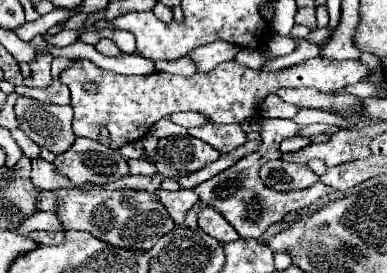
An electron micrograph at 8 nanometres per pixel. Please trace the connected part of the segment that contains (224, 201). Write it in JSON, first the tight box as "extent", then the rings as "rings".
{"extent":[193,119,333,239],"rings":[[[263,119],[261,121],[263,129],[261,129],[261,147],[243,157],[241,161],[237,161],[233,167],[225,169],[223,173],[207,179],[205,183],[197,185],[193,191],[199,195],[199,201],[213,207],[215,211],[219,211],[233,227],[235,231],[241,235],[241,237],[253,237],[253,239],[261,239],[263,231],[281,221],[289,211],[299,211],[299,209],[305,209],[309,207],[311,203],[315,203],[319,197],[325,197],[329,193],[333,193],[333,189],[327,189],[327,185],[323,183],[315,183],[313,187],[309,189],[301,189],[301,191],[287,191],[287,193],[279,193],[279,191],[273,191],[273,189],[267,189],[261,181],[259,181],[259,167],[265,162],[274,159],[280,159],[278,156],[279,143],[285,139],[285,137],[293,137],[297,135],[297,125],[289,119]]]}

